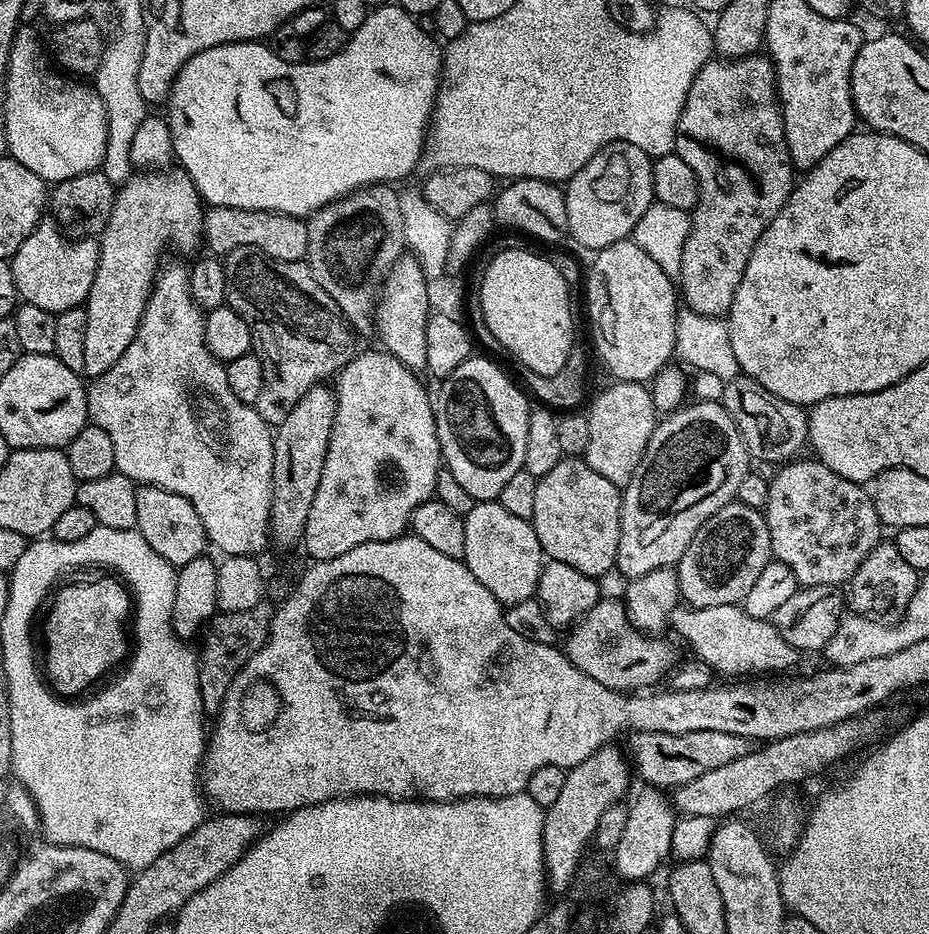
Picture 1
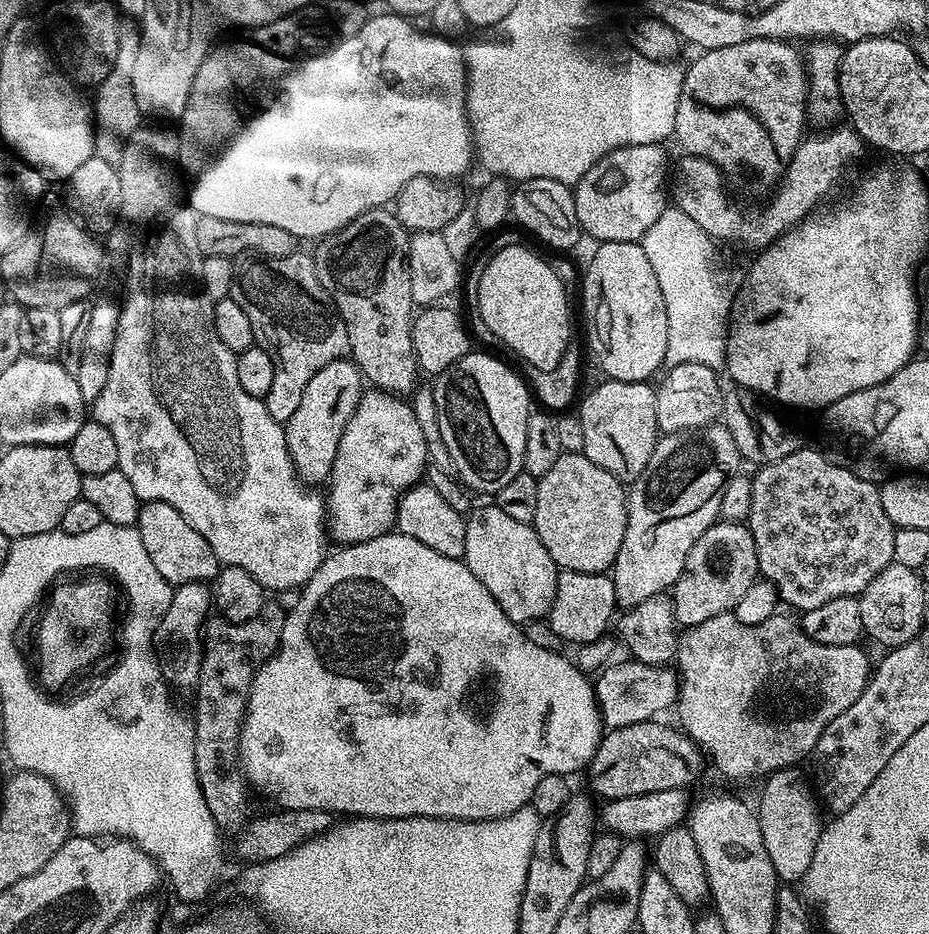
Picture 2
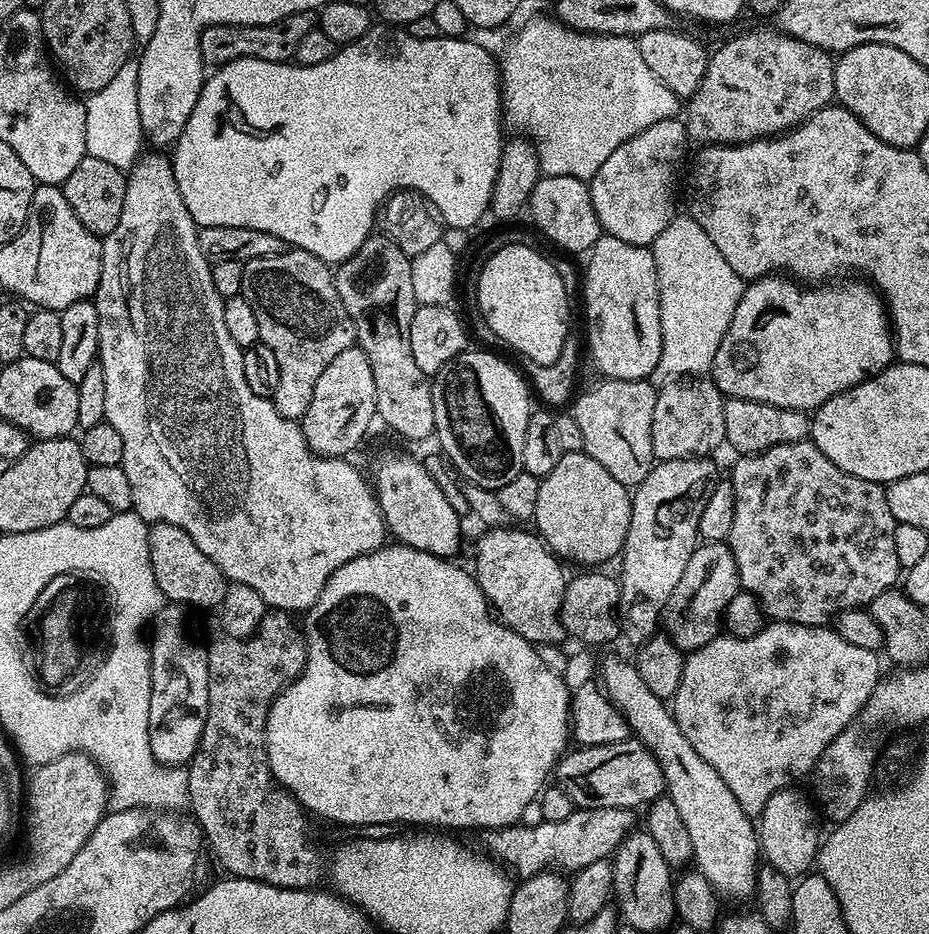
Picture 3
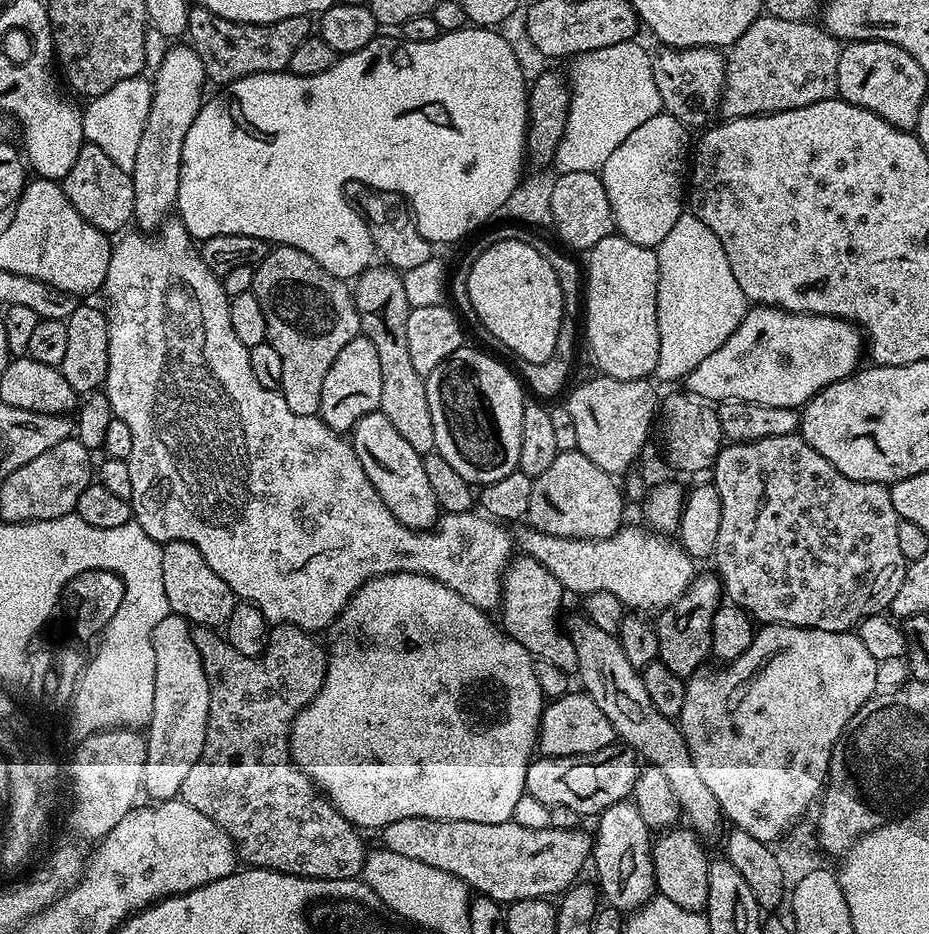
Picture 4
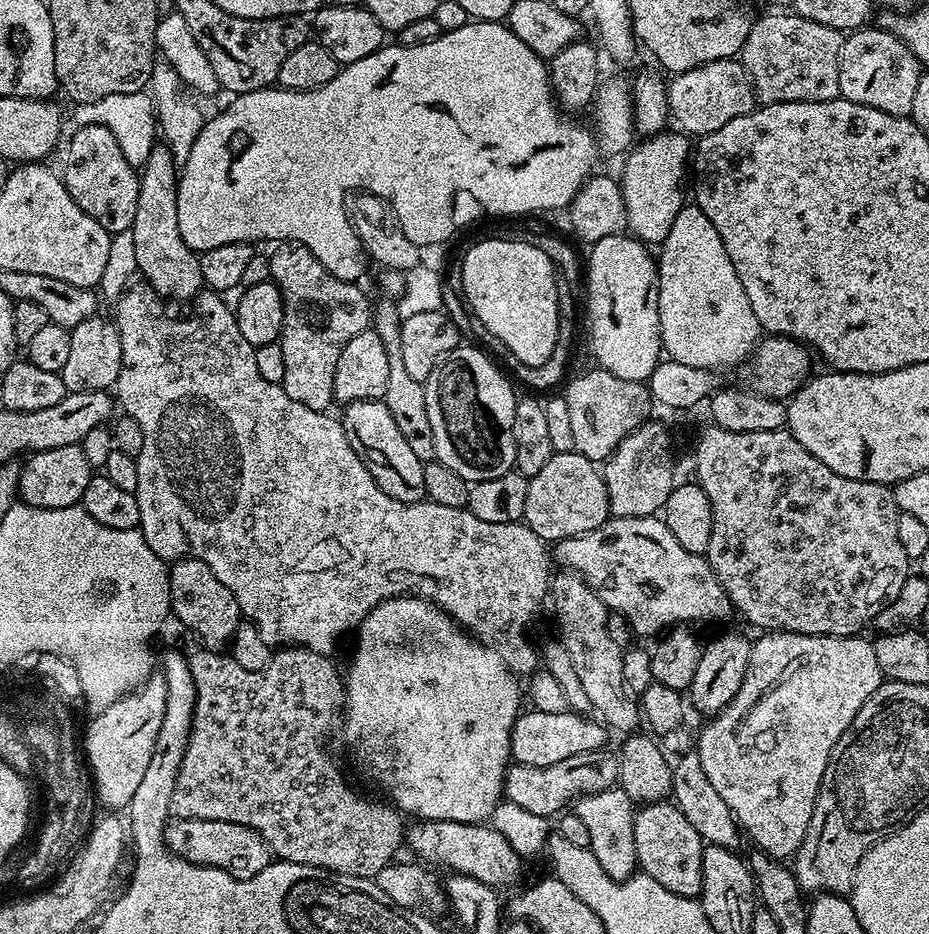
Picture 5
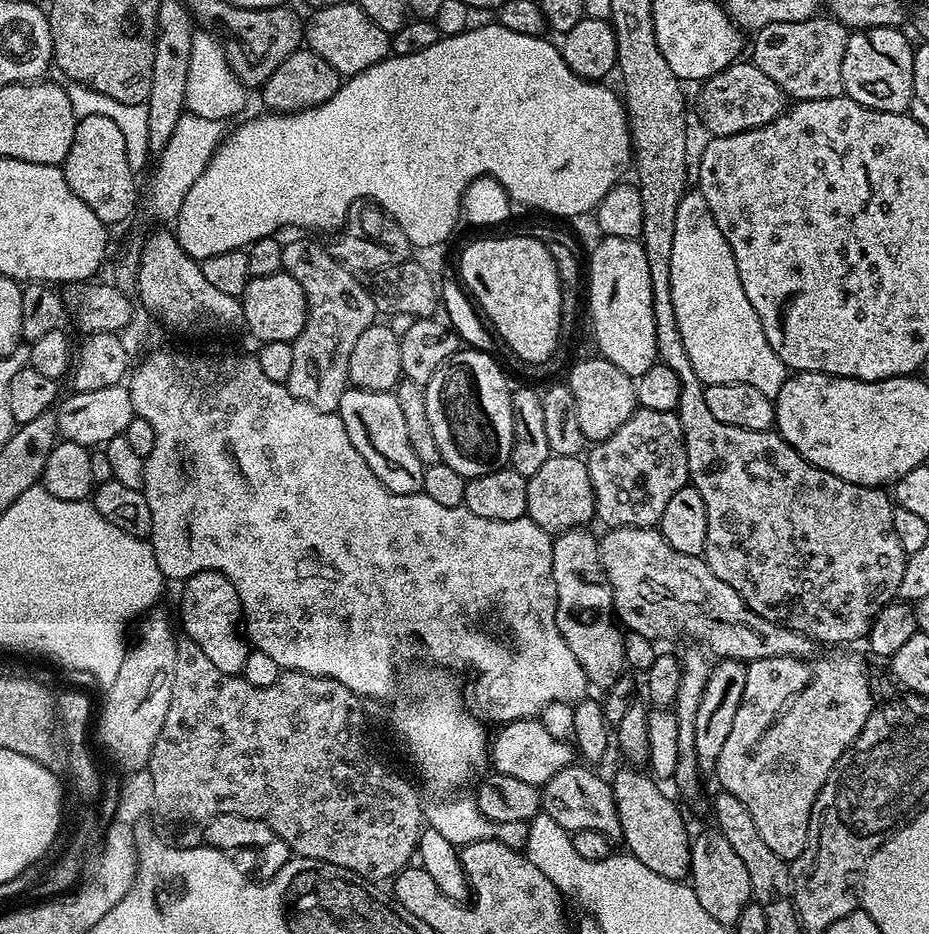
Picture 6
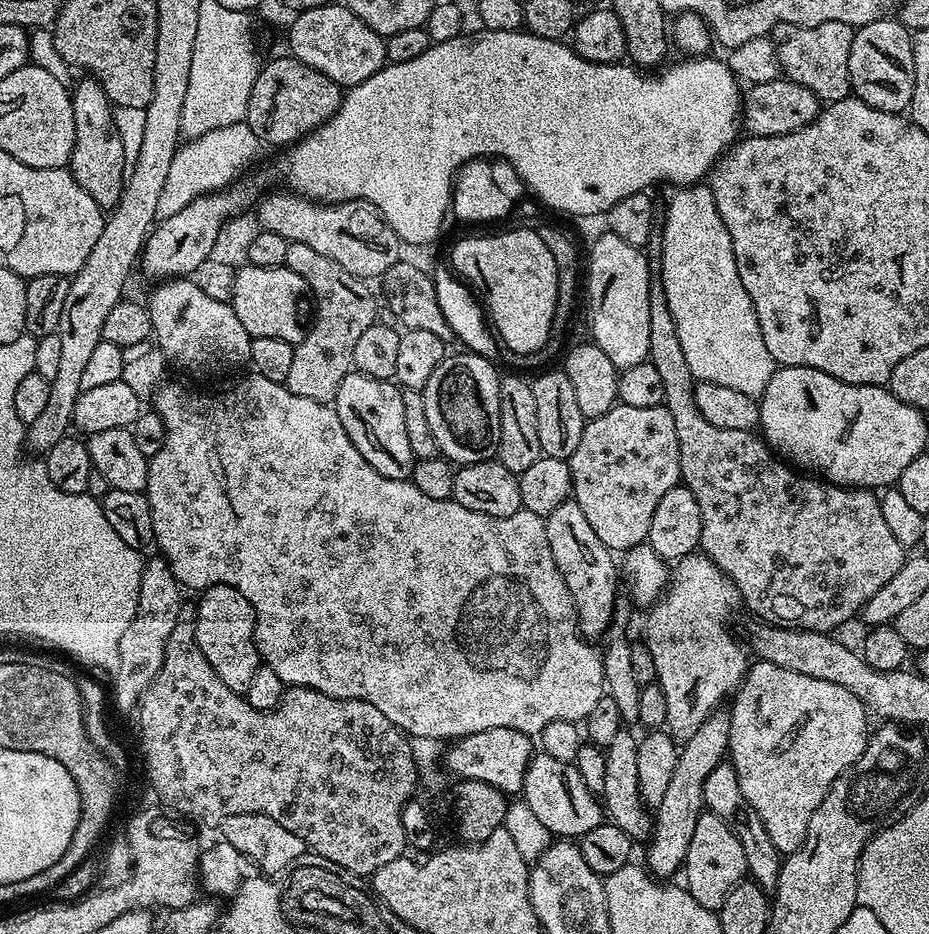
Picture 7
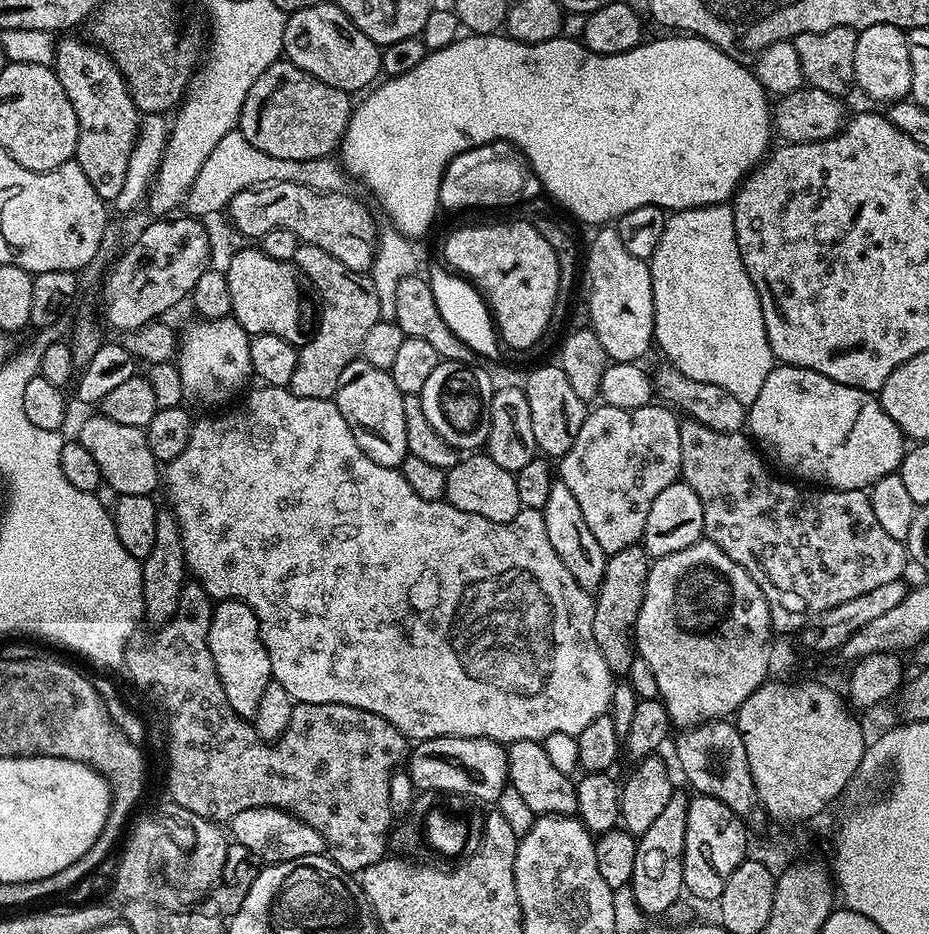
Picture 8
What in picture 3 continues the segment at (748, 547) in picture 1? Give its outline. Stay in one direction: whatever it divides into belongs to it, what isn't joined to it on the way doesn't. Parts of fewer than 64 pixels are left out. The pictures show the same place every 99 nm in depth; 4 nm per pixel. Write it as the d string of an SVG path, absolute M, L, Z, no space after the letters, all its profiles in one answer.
M697 543L694 554L690 554L690 562L686 562L686 570L682 570L682 578L678 578L678 586L674 586L674 594L670 594L664 607L663 631L681 653L687 654L706 646L706 642L721 635L721 617L726 606L730 606L730 598L734 598L738 591L741 591L738 566L727 543Z

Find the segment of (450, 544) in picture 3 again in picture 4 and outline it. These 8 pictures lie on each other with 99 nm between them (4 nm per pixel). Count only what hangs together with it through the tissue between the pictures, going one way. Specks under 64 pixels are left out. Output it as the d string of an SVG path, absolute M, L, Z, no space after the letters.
M379 410L366 414L352 427L350 443L354 454L358 454L358 462L362 462L362 470L366 470L366 478L370 478L382 502L390 506L390 514L394 514L402 526L415 532L435 529L441 510L426 478L424 457L398 434L398 430L394 430L394 426L390 426L390 418Z

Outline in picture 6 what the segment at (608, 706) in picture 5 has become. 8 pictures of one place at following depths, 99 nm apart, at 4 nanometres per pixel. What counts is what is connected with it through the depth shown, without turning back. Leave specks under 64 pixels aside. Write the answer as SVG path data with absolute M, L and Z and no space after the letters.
M584 528L559 533L552 542L556 625L593 689L607 690L625 671L624 638L612 607L612 587L604 579L597 537Z

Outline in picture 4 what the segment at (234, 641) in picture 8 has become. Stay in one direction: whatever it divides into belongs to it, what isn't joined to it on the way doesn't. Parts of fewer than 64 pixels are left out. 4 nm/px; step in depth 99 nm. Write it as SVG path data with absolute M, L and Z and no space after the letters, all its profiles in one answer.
M181 540L163 545L160 553L162 554L162 587L166 589L166 602L169 609L193 626L216 630L227 625L238 598L230 590L230 586L226 586L226 582L222 582L222 578L218 578L218 574L214 574L210 566L206 566L206 558L202 558L202 554L198 554L198 550L190 546L190 542Z

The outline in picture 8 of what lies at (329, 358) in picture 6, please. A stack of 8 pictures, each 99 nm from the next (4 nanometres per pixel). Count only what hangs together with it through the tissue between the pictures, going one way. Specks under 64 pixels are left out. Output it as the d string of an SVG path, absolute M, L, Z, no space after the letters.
M300 243L294 263L312 285L319 308L316 331L299 349L294 378L290 378L288 388L298 398L330 400L336 395L342 370L357 360L370 326L381 319L378 290L368 272L355 272L350 270L350 266L342 266L338 258L330 258L330 254L318 250L318 246Z

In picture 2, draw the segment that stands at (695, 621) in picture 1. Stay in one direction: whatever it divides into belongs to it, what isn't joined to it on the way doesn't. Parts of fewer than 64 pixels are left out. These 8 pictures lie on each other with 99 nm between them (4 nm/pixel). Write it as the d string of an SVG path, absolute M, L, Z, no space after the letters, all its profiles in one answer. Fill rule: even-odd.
M732 612L706 618L698 626L684 628L678 636L674 667L680 677L680 699L674 708L680 711L679 727L728 780L756 780L759 776L760 780L772 772L799 765L799 760L815 753L824 727L834 722L842 710L850 710L868 684L870 663L862 649L860 644L826 646L814 642L797 621L795 624L783 614L771 616L758 626L738 622ZM756 700L777 700L777 710L792 716L772 717L771 710L756 704Z

